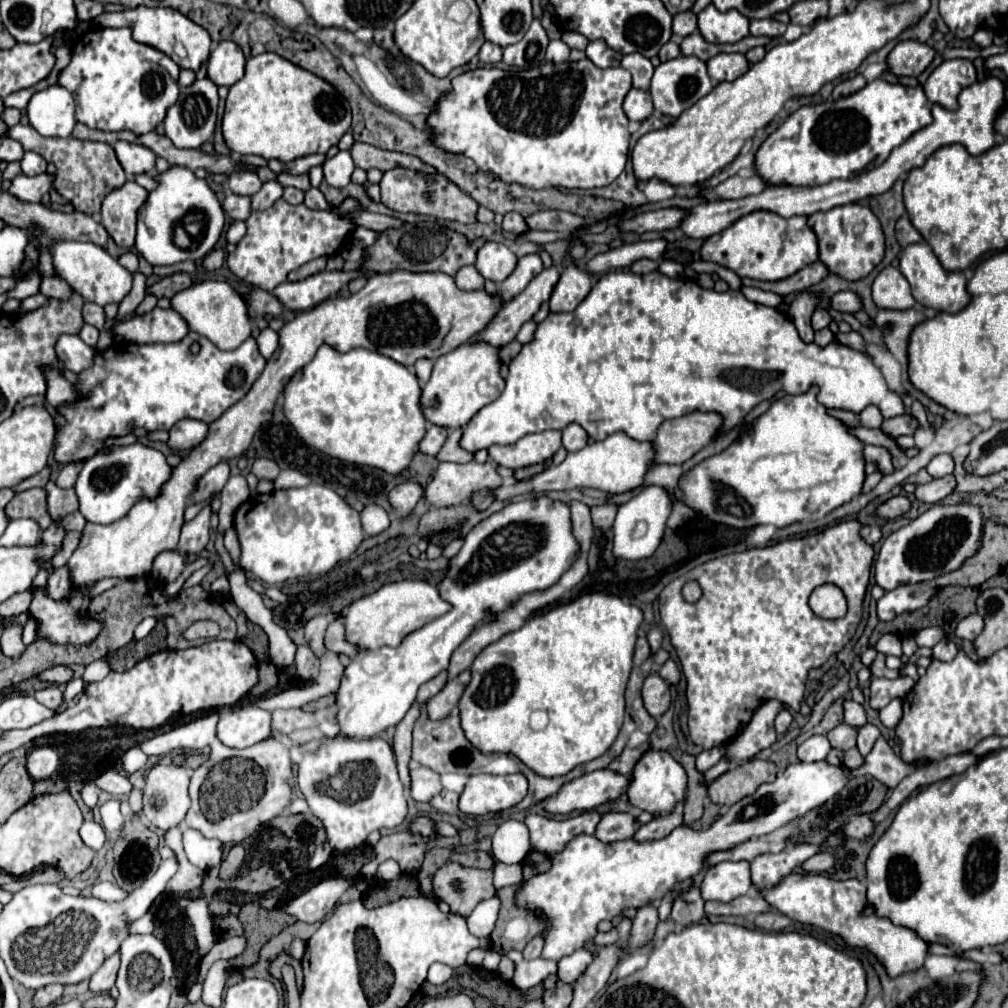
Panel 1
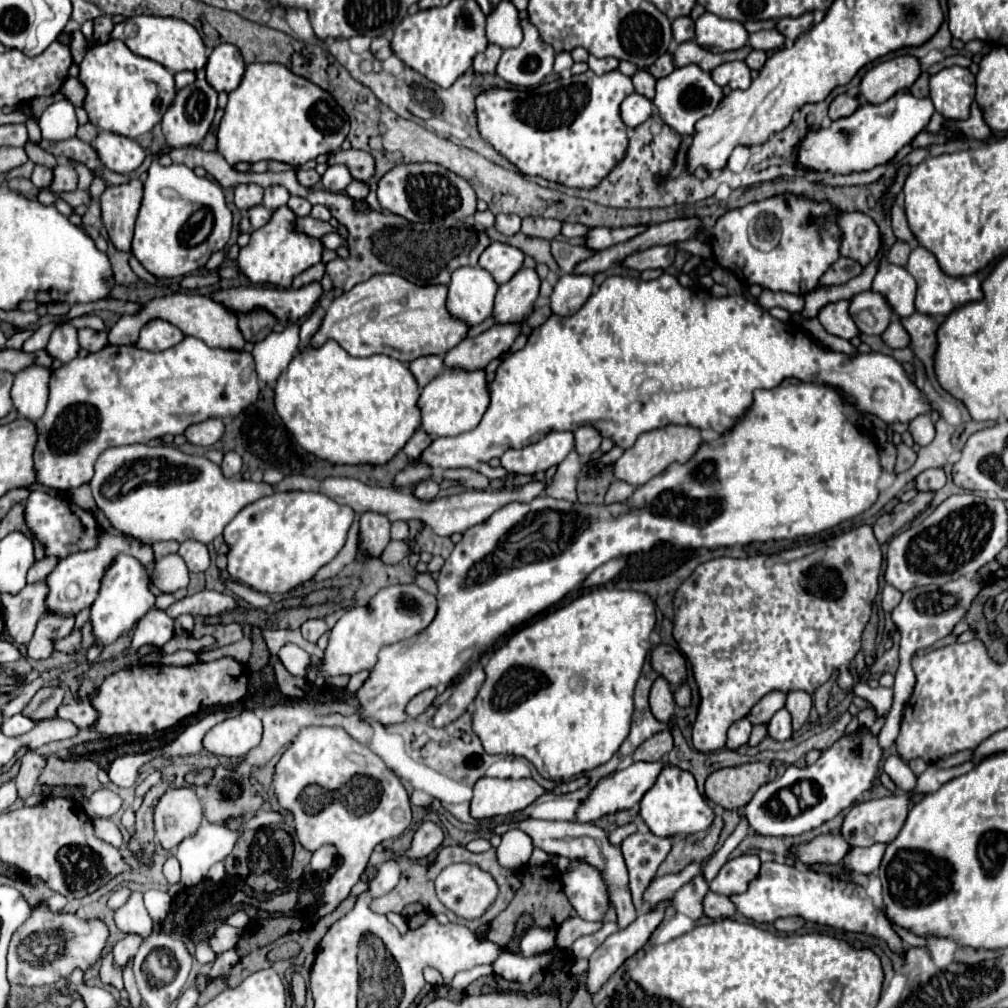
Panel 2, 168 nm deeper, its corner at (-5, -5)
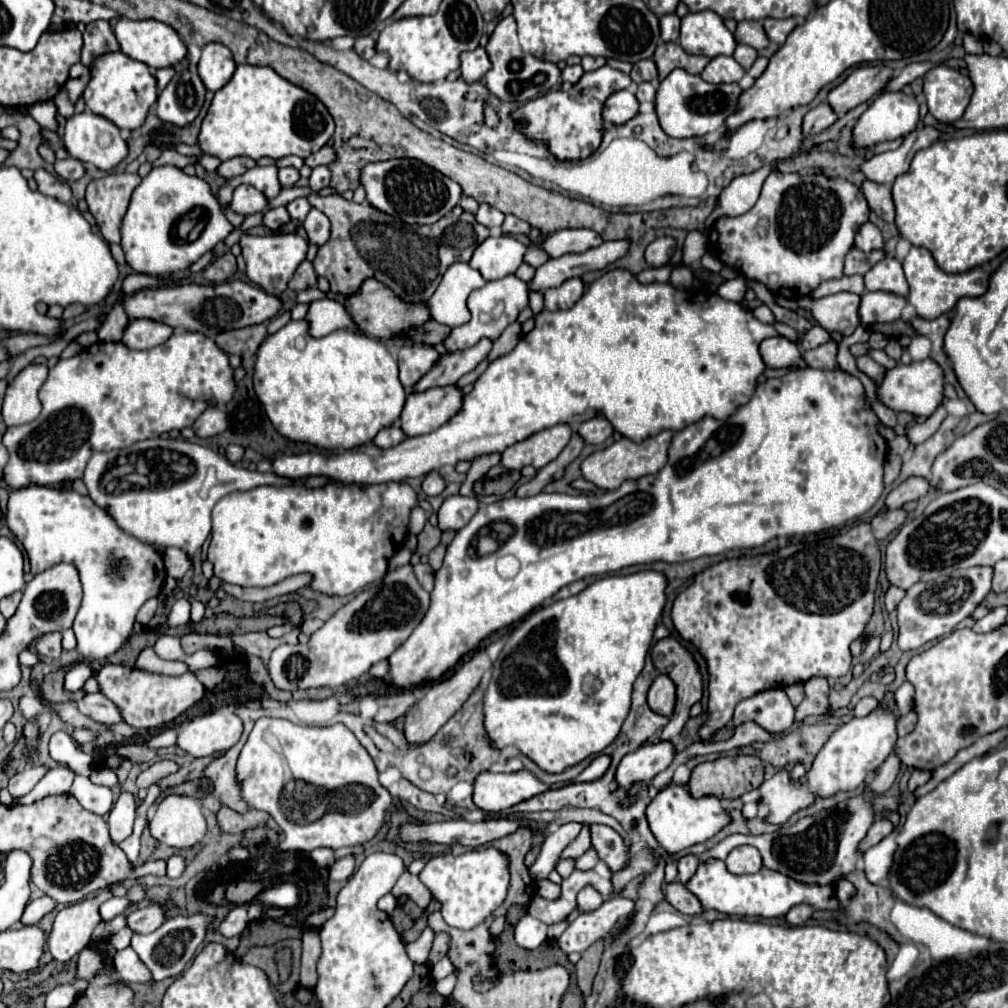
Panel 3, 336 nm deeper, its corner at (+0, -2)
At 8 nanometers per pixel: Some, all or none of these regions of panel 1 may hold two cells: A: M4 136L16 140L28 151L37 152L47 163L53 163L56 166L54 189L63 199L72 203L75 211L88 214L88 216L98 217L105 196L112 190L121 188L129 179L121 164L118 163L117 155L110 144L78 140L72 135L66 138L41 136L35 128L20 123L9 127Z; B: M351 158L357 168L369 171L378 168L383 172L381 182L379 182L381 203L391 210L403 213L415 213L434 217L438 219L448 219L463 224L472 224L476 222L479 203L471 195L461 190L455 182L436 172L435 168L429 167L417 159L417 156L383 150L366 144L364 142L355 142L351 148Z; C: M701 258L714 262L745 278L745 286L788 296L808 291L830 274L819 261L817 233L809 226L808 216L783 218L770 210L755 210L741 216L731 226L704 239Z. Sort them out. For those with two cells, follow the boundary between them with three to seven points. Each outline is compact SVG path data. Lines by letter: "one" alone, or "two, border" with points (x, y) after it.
A: one
B: two, border (435, 171), (427, 172), (397, 166), (388, 169), (384, 173)
C: two, border (817, 260), (809, 263), (799, 271), (776, 281), (744, 277)

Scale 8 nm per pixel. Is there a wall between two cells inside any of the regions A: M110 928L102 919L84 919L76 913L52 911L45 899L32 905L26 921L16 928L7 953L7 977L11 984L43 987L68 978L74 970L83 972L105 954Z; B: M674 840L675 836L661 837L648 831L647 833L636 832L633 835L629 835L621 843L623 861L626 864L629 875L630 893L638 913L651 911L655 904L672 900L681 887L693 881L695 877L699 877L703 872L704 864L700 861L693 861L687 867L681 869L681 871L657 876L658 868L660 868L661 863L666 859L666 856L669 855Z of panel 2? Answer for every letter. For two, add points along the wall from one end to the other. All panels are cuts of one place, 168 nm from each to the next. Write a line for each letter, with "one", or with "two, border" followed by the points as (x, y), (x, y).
A: one
B: two, border (657, 876), (643, 893), (643, 899), (652, 906)

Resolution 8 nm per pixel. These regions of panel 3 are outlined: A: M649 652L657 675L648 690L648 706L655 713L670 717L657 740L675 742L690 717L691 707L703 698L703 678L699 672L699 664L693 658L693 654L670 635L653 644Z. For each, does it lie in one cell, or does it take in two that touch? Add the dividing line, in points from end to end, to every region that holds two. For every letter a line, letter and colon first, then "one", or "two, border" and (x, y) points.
A: two, border (657, 674), (666, 675), (674, 683), (675, 702), (670, 717)

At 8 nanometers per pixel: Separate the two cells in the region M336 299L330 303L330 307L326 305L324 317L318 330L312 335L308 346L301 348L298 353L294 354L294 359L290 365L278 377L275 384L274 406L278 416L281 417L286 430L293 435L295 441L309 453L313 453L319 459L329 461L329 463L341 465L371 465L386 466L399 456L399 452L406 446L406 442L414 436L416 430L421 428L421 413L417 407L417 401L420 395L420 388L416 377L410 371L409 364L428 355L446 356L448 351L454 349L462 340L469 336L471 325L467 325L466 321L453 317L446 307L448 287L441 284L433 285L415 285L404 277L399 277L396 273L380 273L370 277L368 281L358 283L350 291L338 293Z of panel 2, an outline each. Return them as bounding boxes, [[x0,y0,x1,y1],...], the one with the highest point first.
[[309,273,471,364],[274,340,421,466]]

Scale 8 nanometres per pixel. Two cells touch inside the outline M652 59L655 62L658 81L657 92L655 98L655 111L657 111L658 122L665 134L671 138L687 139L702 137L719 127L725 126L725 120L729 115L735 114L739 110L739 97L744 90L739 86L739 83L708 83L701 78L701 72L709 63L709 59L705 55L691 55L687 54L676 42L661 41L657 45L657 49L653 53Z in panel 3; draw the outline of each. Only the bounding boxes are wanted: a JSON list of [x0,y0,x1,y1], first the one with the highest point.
[[652,41,710,82],[655,68,743,138]]

